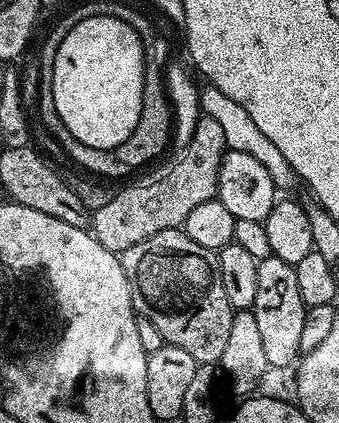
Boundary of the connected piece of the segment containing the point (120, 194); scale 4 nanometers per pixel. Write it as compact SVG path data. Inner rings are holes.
M201 114L195 123L191 142L179 149L174 160L166 159L157 166L162 168L154 167L149 170L154 172L146 171L141 174L146 176L131 181L126 188L118 187L113 193L111 202L107 202L107 206L92 209L93 237L107 250L120 254L163 230L181 228L187 214L191 214L195 206L216 197L219 166L226 151L223 129L219 122Z

